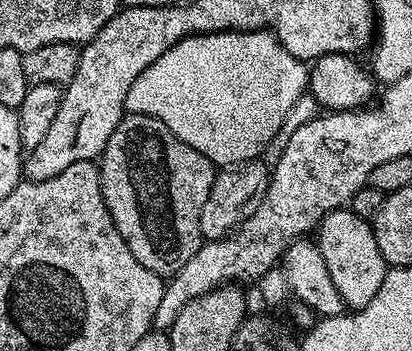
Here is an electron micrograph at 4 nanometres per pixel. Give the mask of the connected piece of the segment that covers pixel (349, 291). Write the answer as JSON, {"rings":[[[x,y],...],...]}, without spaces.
{"rings":[[[350,208],[334,210],[319,222],[318,234],[318,248],[325,256],[325,264],[329,268],[329,276],[333,276],[333,284],[337,284],[337,292],[341,292],[344,307],[352,311],[363,309],[373,296],[377,296],[377,288],[381,288],[389,269],[381,256],[381,248],[377,248],[372,223],[354,214]]]}

